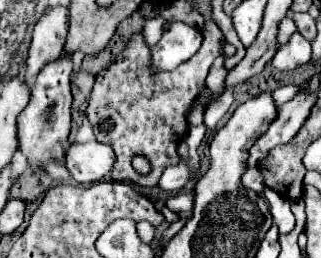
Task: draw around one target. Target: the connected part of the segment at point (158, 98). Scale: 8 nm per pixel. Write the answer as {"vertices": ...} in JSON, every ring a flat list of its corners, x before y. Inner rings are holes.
{"vertices":[[206,21,202,29,203,42,199,49,199,54,193,56,191,60,187,60,185,64,181,64,175,72,151,72,151,52,143,40,141,34,135,34,127,48,123,50,123,54,113,62,111,68,103,70,97,80,95,80,95,88,87,106,87,118,93,124,95,136,99,142,109,144,115,154,117,154,117,162,111,170,111,178,119,180,119,182,133,182,139,186,153,186,158,185,159,178,165,168,178,164,180,158,177,154,177,144,181,142,185,130,187,130,187,108,191,104,191,100,197,98,197,94,205,88,205,78,209,74,211,64,215,62,215,58,219,56,221,44,225,44,225,38,221,34,221,30,213,21],[133,156,145,156,151,163,151,172,149,174,139,174,133,170]]}

